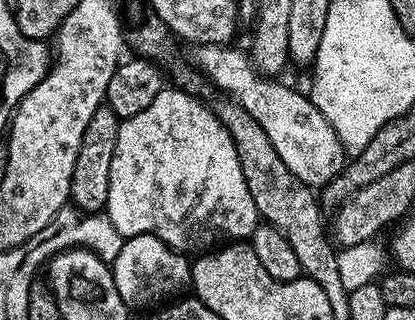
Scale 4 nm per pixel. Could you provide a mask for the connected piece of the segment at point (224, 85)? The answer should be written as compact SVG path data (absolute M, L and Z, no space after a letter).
M202 43L192 50L191 59L197 70L212 86L214 83L221 90L218 92L236 99L243 109L247 109L247 113L251 113L251 117L255 117L255 121L259 121L263 133L267 133L271 145L275 145L275 153L283 157L283 165L287 165L287 169L291 169L299 181L320 189L341 172L347 152L327 117L319 113L308 94L300 95L295 88L277 83L281 81L276 78L263 77L253 66L248 54L244 50L236 51L233 45Z

